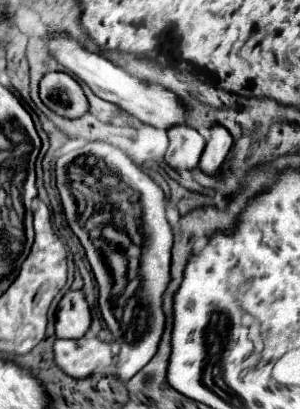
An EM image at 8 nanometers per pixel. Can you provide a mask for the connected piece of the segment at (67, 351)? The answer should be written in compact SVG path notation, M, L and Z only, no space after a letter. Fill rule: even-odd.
M80 337L80 339L56 339L54 341L54 361L56 365L74 379L88 377L98 365L112 363L110 345L96 337Z

